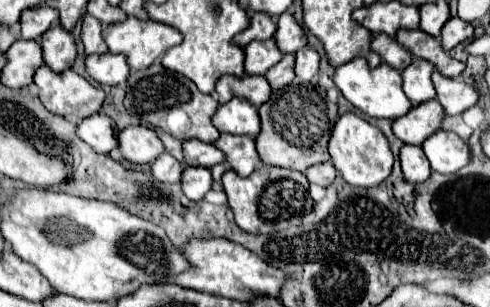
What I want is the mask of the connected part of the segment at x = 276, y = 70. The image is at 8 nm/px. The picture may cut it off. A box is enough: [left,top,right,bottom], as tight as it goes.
[266,54,294,88]

